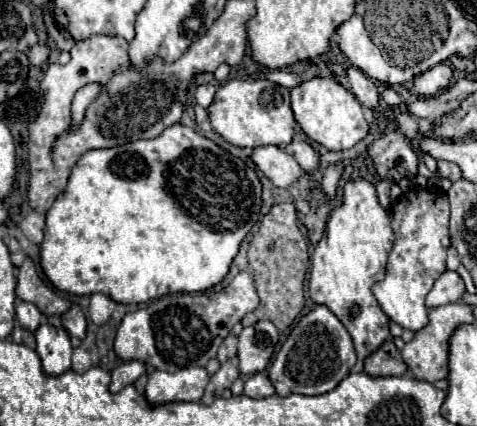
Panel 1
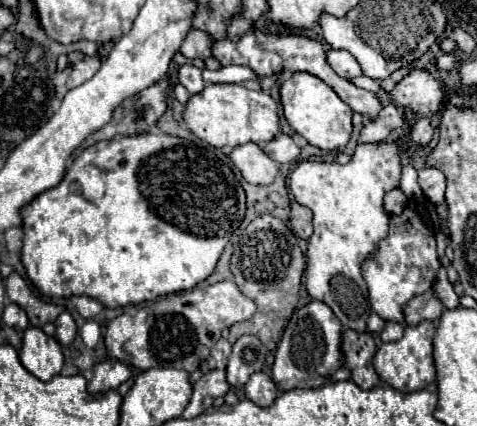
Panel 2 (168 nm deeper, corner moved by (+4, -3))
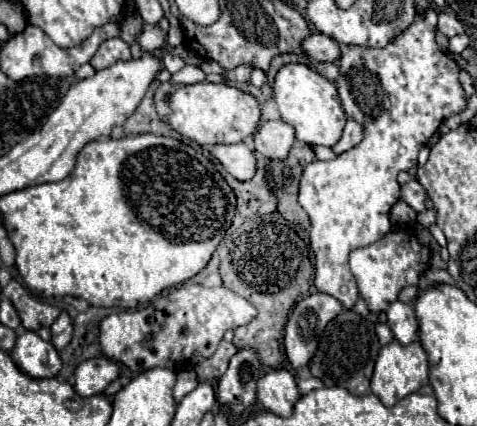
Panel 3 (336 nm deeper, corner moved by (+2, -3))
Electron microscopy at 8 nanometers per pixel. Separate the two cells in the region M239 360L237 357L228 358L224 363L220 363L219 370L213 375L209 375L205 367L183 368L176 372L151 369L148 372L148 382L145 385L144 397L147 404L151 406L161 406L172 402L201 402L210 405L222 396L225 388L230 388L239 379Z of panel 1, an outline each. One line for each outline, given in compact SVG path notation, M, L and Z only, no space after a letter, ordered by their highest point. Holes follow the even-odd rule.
M237 357L228 358L224 363L220 363L219 370L210 375L207 387L205 387L205 393L200 400L202 404L212 404L215 398L222 396L225 388L230 388L233 382L240 378L238 365L239 360Z
M205 367L183 368L176 372L151 369L145 385L145 401L151 406L172 402L200 402L209 378Z

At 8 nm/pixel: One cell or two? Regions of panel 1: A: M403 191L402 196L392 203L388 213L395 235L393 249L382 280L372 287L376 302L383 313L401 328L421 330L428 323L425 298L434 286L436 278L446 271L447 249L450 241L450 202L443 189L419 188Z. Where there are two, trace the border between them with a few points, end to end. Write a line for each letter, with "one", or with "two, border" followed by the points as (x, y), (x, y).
A: one

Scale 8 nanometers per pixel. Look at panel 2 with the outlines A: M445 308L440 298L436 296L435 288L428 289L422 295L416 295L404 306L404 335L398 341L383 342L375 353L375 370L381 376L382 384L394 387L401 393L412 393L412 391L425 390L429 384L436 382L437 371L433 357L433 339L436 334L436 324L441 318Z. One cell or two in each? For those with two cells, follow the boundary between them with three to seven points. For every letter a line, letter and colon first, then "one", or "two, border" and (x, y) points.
A: two, border (436, 323), (426, 319), (416, 324), (405, 325)

